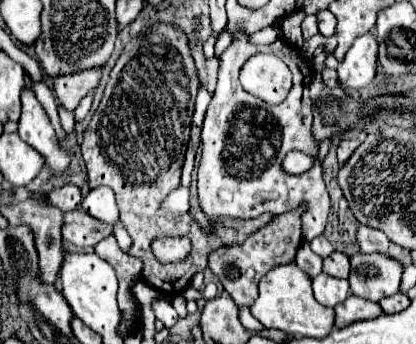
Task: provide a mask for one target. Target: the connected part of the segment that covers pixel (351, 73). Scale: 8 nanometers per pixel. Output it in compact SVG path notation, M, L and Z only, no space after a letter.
M371 33L355 39L353 47L347 51L343 63L337 69L337 81L349 93L353 89L367 87L377 69L377 41Z

